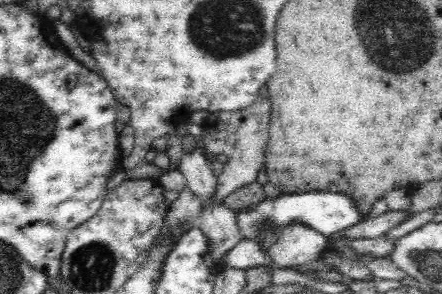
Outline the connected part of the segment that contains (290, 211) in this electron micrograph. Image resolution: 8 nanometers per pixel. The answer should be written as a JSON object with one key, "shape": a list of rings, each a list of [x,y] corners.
{"shape":[[[307,191],[295,194],[284,194],[278,198],[267,198],[260,205],[256,205],[250,211],[240,211],[237,213],[238,226],[244,234],[244,238],[252,238],[257,241],[257,227],[259,223],[270,220],[276,229],[284,229],[286,224],[292,222],[302,222],[312,229],[322,233],[323,236],[338,234],[346,231],[348,227],[354,227],[362,221],[366,221],[371,216],[362,214],[358,204],[350,198],[350,195],[339,194],[331,191]]]}

